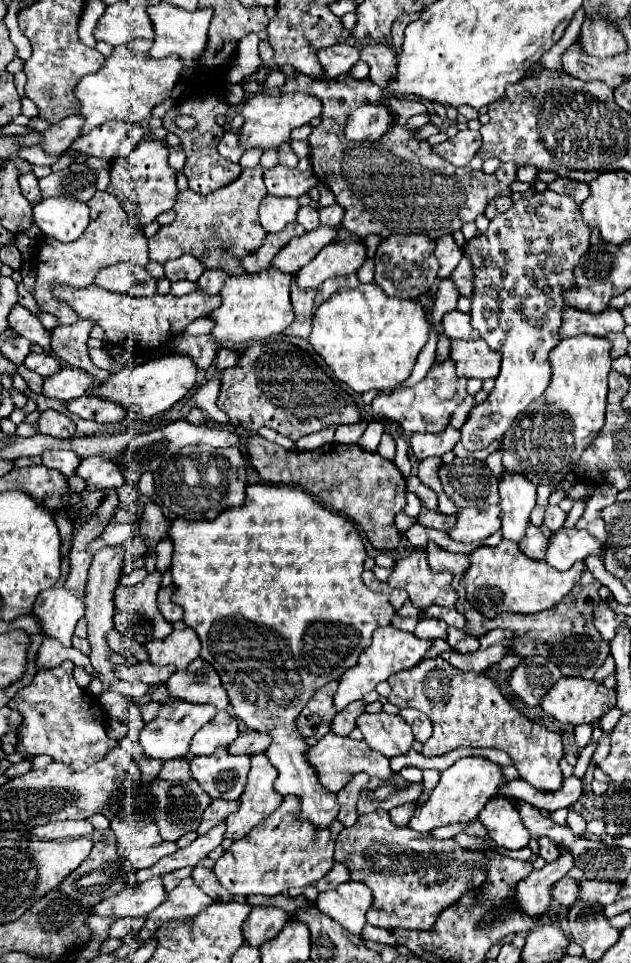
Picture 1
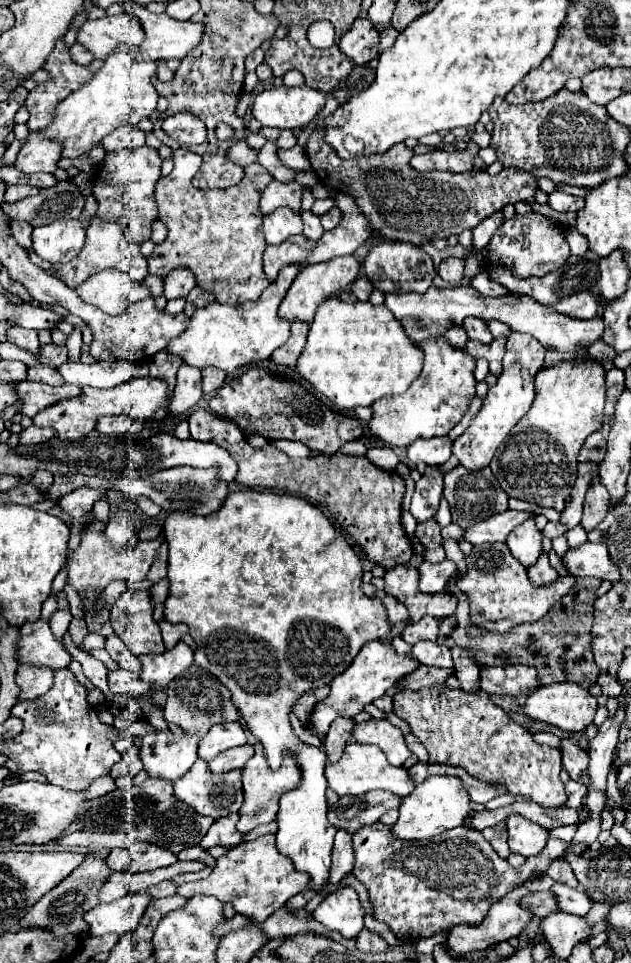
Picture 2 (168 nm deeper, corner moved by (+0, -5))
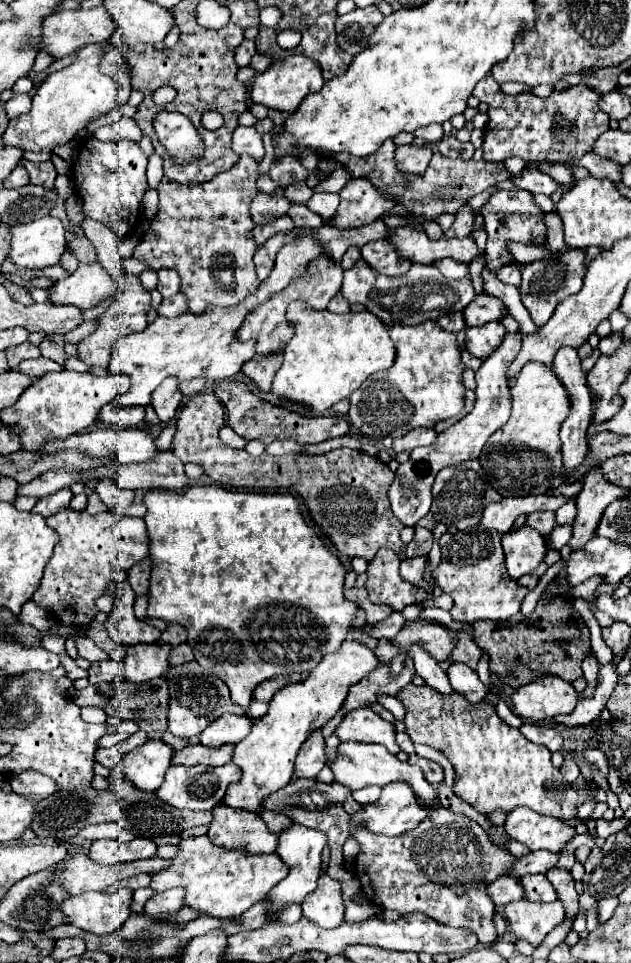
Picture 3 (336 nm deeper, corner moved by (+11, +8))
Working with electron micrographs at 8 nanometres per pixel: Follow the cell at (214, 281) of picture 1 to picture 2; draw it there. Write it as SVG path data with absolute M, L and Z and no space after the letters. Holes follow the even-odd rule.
M193 288L191 292L189 292L189 296L187 296L187 304L185 304L185 314L187 316L191 316L197 308L203 308L203 306L207 306L207 304L211 304L215 298L213 298L213 294L209 294L207 290L203 290L203 288Z

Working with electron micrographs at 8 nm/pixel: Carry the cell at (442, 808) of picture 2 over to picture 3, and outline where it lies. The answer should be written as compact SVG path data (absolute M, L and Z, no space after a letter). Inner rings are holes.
M392 783L382 789L382 795L374 805L366 805L362 811L352 815L350 831L362 821L362 825L372 833L396 837L418 827L428 813L430 809L418 803L418 797L408 783Z

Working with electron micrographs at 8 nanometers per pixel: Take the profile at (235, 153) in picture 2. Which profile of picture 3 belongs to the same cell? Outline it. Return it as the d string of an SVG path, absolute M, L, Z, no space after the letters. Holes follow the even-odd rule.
M236 127L234 137L232 137L232 149L238 155L252 155L256 159L264 157L264 145L262 145L262 135L254 127Z

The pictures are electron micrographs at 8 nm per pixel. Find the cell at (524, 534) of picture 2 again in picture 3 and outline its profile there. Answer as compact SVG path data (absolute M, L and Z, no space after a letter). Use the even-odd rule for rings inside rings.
M528 525L504 533L502 547L506 553L506 569L512 579L518 579L536 569L546 553L544 537L540 537L540 533L532 531Z

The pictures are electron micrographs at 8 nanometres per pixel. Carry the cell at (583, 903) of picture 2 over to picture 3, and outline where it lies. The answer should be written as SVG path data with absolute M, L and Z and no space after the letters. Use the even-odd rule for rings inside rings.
M528 875L528 877L522 877L520 883L524 885L526 899L530 899L530 901L552 903L558 899L556 889L552 887L552 883L548 881L546 875Z

